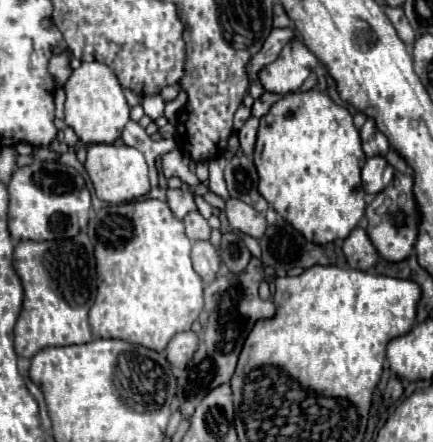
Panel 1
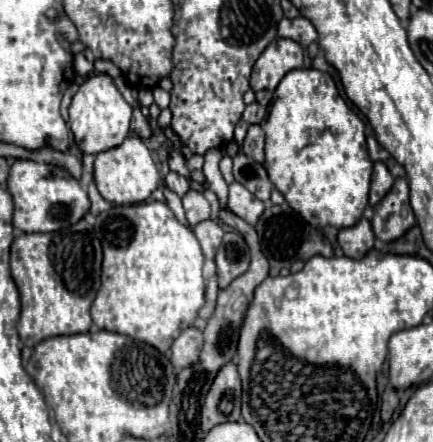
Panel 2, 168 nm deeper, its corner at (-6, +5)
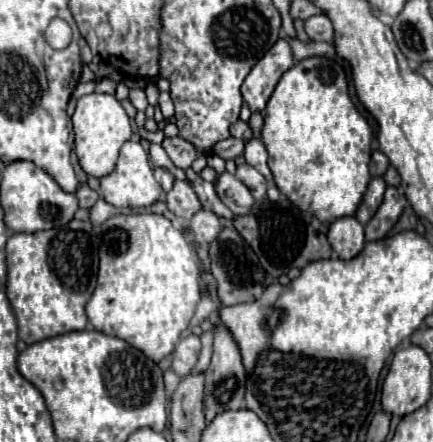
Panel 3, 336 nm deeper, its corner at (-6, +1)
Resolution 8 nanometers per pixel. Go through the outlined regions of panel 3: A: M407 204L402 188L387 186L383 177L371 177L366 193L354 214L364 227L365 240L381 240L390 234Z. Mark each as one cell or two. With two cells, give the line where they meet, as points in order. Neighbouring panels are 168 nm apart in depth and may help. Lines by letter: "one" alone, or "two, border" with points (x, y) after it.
A: two, border (387, 186), (377, 209), (365, 224), (365, 227)

